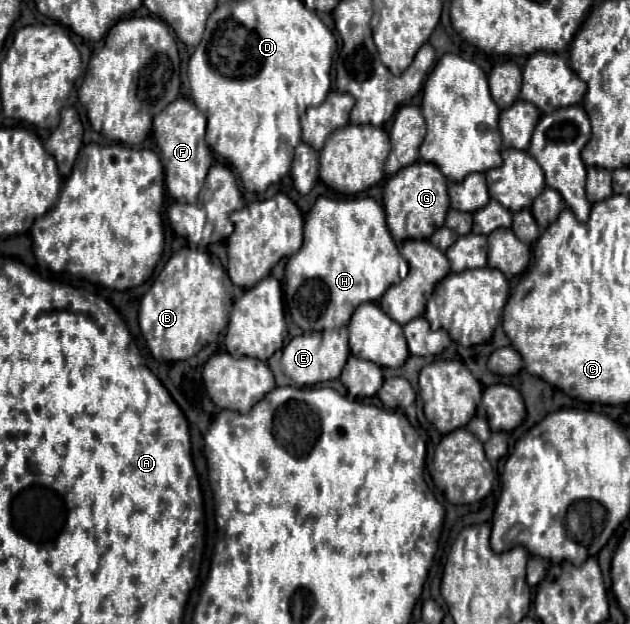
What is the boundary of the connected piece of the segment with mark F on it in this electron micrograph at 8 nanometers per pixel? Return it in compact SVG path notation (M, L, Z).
M179 97L169 103L153 119L153 137L161 151L161 163L165 167L167 194L181 203L197 203L199 189L207 177L213 162L212 153L205 142L207 119L193 105L191 99Z

